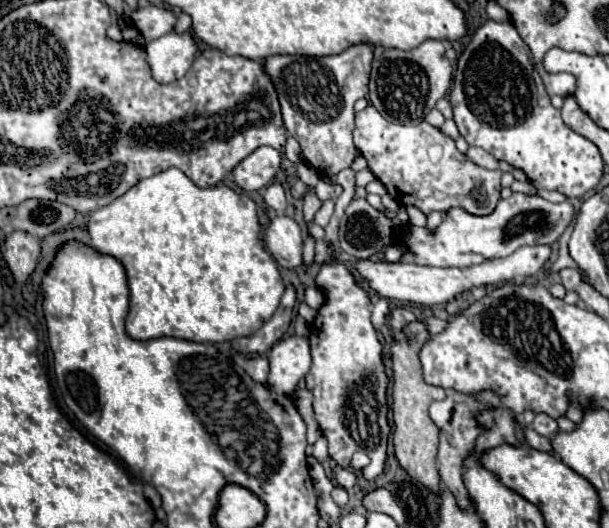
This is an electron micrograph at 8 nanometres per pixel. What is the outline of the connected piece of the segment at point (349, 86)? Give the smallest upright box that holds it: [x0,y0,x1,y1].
[264,43,372,177]

